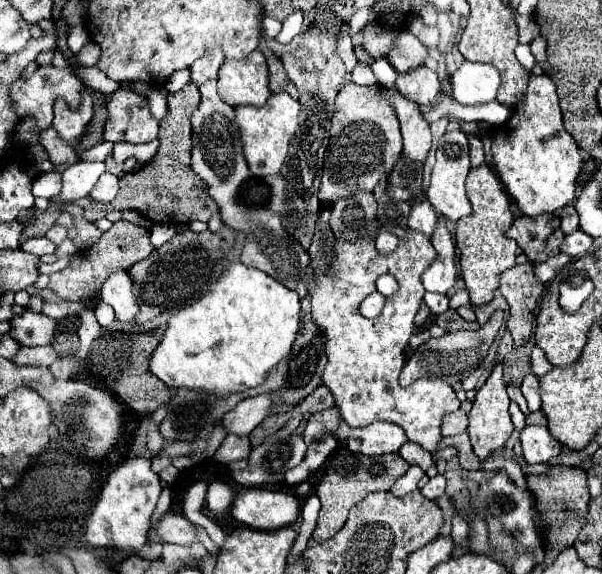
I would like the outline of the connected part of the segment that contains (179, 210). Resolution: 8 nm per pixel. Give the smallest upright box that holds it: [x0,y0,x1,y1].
[85,82,217,226]

